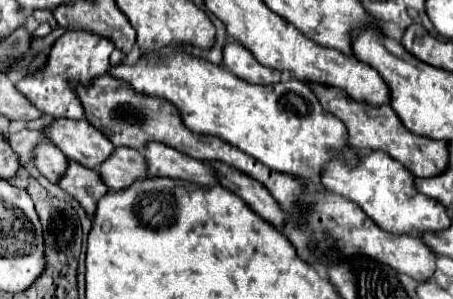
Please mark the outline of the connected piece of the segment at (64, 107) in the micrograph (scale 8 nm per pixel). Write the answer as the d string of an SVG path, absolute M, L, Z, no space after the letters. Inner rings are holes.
M63 33L51 45L45 65L35 73L19 79L17 89L47 115L83 119L83 105L73 89L73 83L79 81L83 75L83 85L87 87L95 77L107 73L111 51L113 45L109 45L109 41L101 41L101 37L89 37L89 33Z

